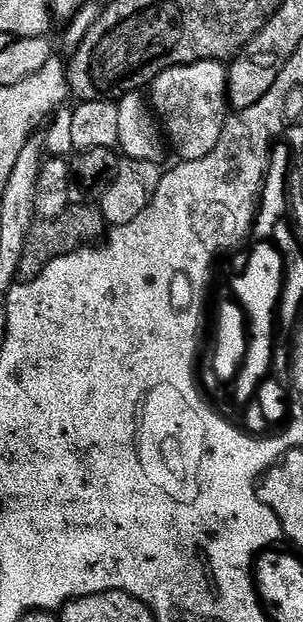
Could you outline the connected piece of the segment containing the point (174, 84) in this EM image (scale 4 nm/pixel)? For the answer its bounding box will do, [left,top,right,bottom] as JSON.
[151,61,231,161]

